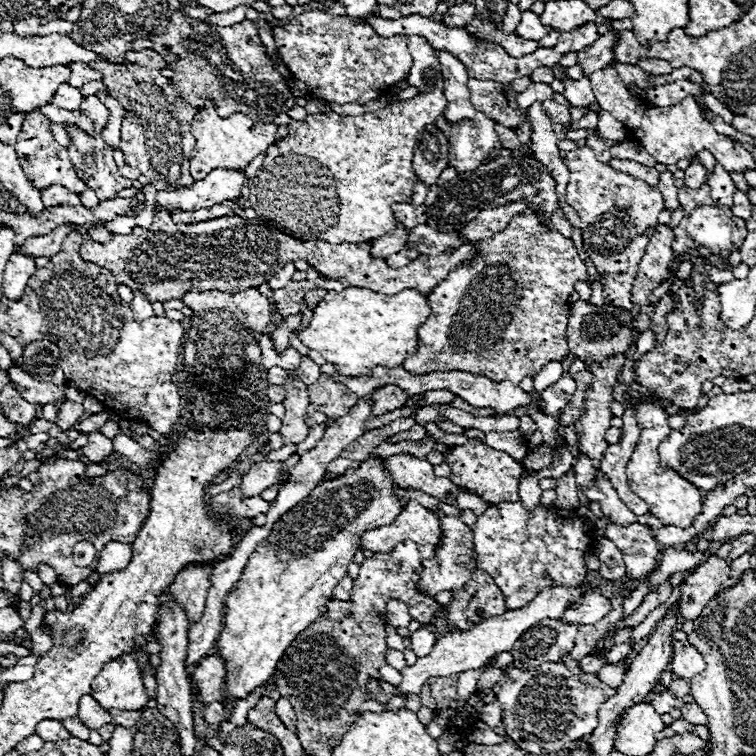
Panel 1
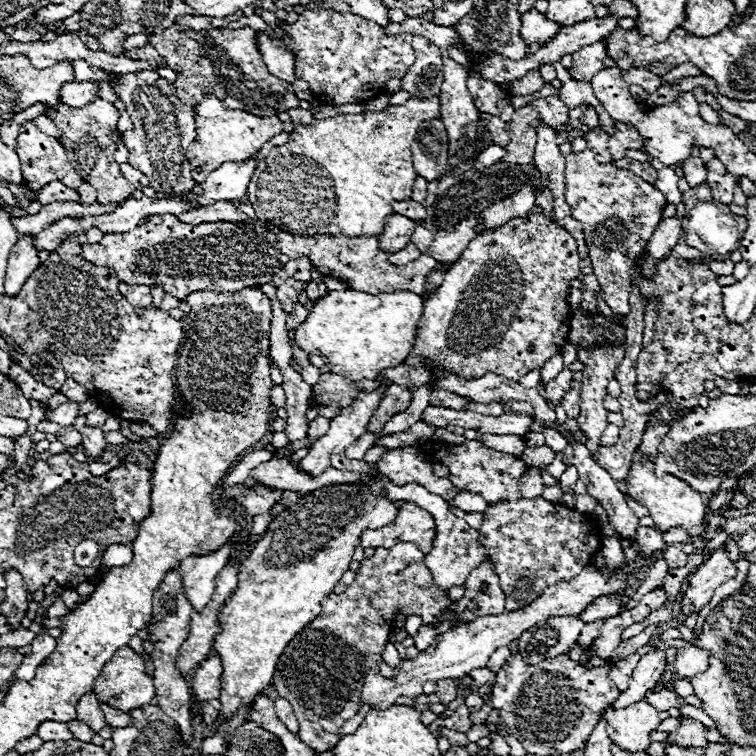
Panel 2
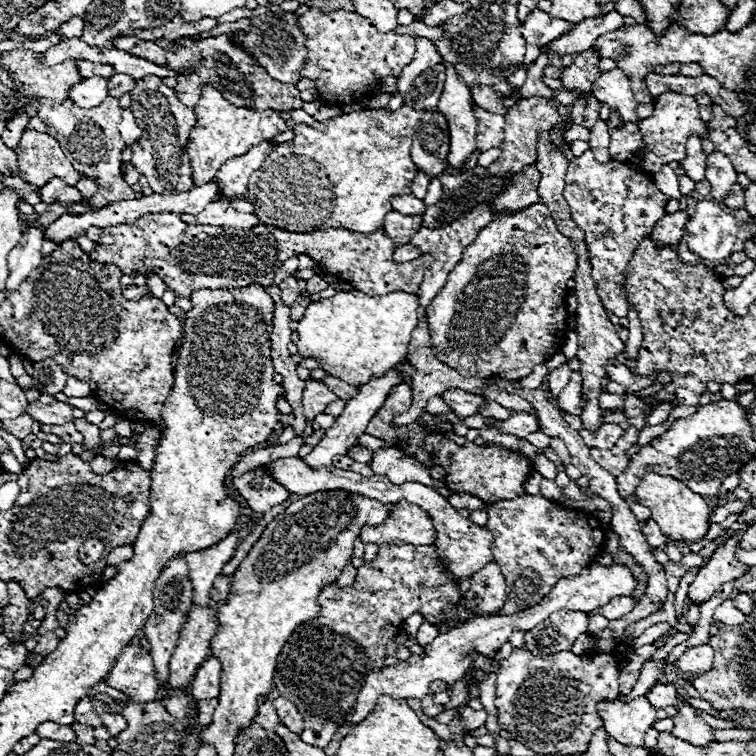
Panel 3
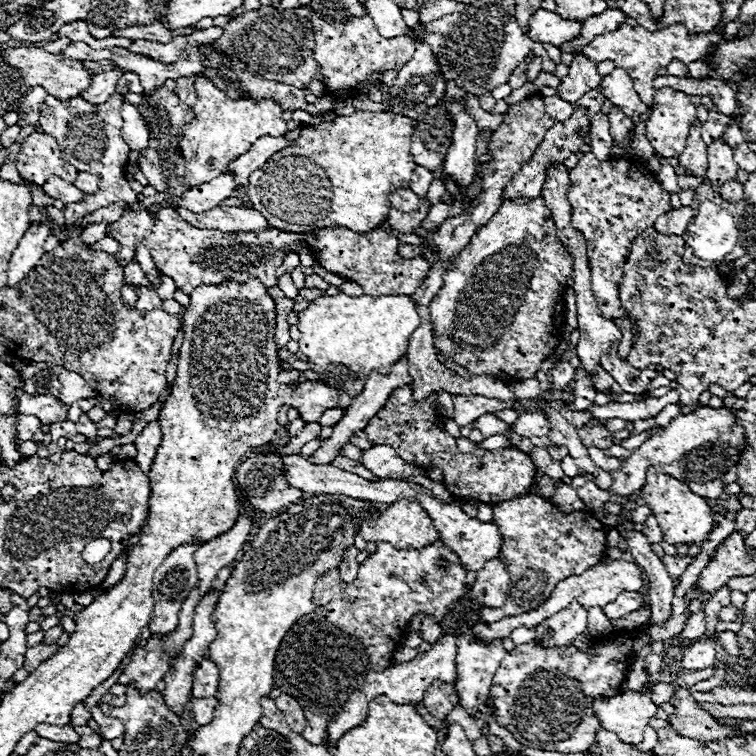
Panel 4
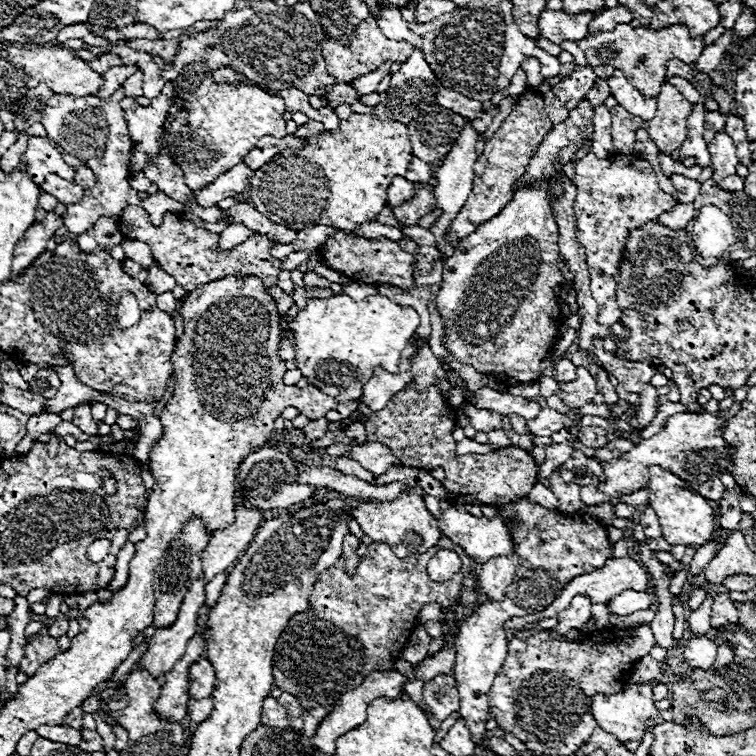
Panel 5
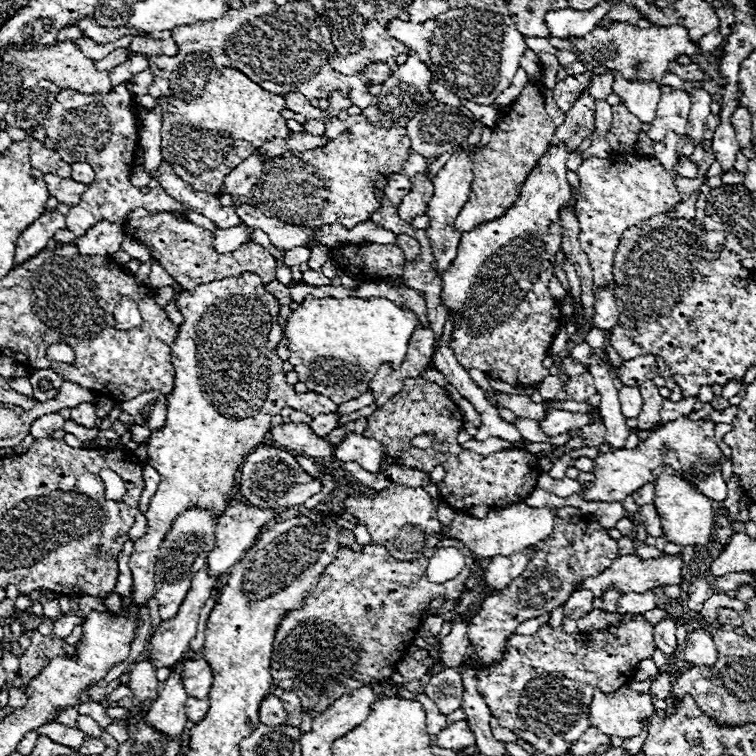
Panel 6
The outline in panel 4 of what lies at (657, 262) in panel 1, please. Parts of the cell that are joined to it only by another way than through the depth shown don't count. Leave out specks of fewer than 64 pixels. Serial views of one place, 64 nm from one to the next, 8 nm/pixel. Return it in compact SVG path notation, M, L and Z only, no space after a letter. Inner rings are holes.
M680 206L680 208L670 210L664 216L660 216L660 220L656 220L654 228L658 232L668 232L668 234L682 236L686 232L686 226L692 220L692 216L694 216L694 210L690 206Z

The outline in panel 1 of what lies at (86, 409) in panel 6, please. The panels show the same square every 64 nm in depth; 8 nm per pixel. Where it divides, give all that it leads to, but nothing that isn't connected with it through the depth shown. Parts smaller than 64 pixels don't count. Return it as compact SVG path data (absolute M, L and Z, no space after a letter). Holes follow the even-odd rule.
M88 432L88 442L82 448L82 456L86 456L90 462L102 464L112 452L114 452L114 446L110 438L106 438L102 432Z

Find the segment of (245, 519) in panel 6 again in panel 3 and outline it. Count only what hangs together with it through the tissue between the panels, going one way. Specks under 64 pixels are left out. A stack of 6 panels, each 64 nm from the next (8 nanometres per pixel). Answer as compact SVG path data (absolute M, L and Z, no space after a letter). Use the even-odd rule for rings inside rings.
M232 530L226 538L212 544L210 548L188 552L186 560L190 564L190 578L194 582L194 598L192 602L198 606L208 604L208 596L214 580L218 578L224 564L228 564L240 544L240 532Z

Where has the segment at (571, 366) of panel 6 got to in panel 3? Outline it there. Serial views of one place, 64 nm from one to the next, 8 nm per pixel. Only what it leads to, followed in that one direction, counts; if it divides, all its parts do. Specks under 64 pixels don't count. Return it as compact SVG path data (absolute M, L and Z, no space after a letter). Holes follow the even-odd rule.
M562 364L556 370L552 370L548 374L548 392L558 396L562 392L562 388L570 382L570 376L572 376L572 370L568 368L568 364Z

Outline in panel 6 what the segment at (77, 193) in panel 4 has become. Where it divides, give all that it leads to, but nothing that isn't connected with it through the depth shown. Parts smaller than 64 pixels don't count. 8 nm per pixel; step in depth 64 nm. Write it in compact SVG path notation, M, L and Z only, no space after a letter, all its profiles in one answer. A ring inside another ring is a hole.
M46 174L44 176L44 182L48 184L48 190L52 192L52 196L62 202L62 204L70 204L70 206L76 206L82 198L82 194L86 192L86 184L82 182L76 182L72 178L60 178L56 174Z

